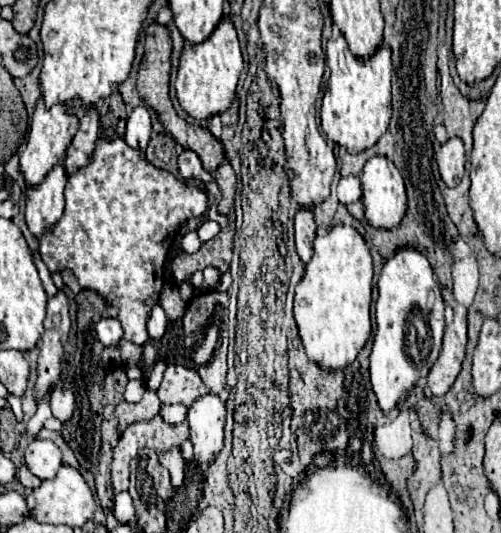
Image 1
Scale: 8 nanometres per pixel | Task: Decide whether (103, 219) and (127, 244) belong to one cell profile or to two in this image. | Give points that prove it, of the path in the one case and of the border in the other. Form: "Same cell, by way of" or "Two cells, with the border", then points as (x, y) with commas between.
Same cell, by way of (111, 224)

